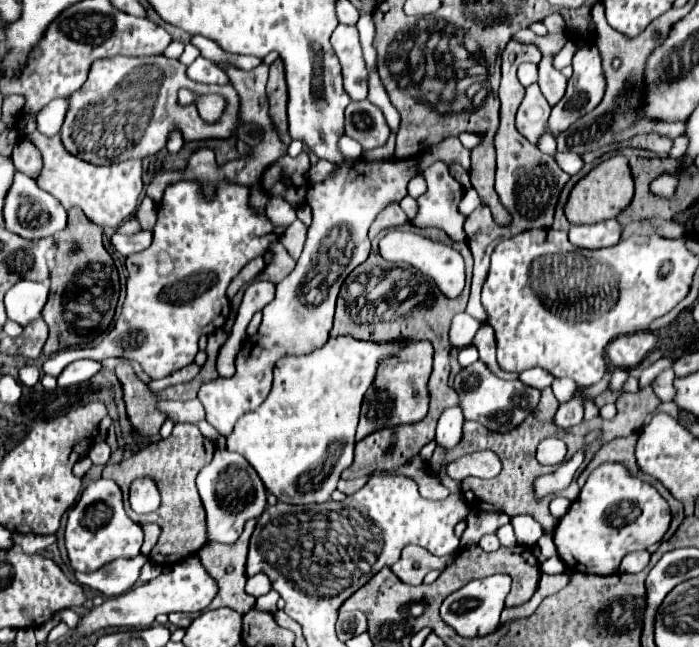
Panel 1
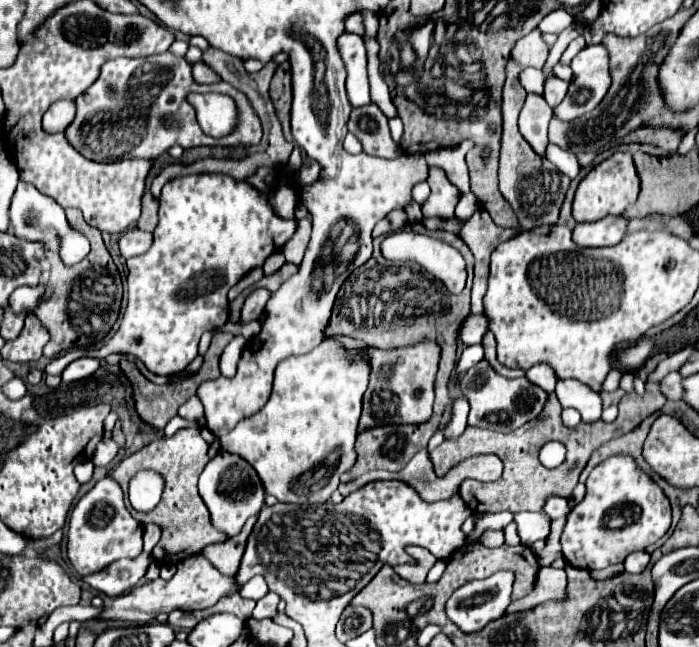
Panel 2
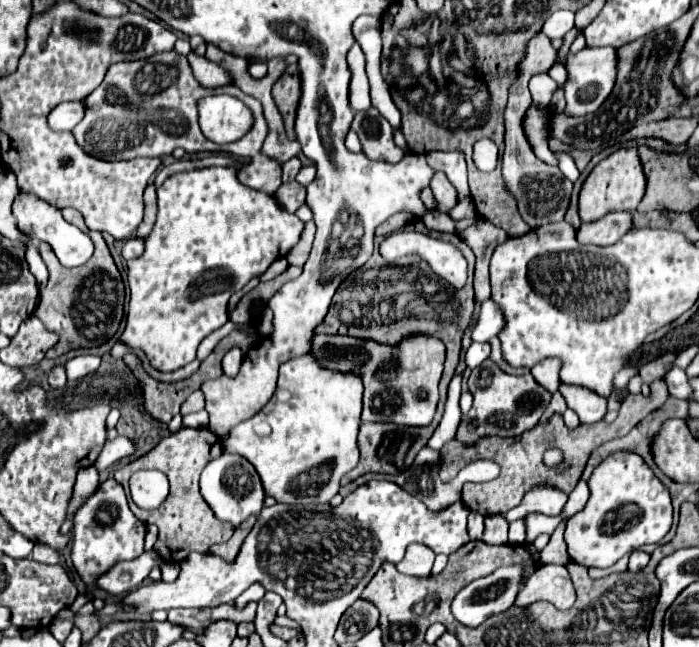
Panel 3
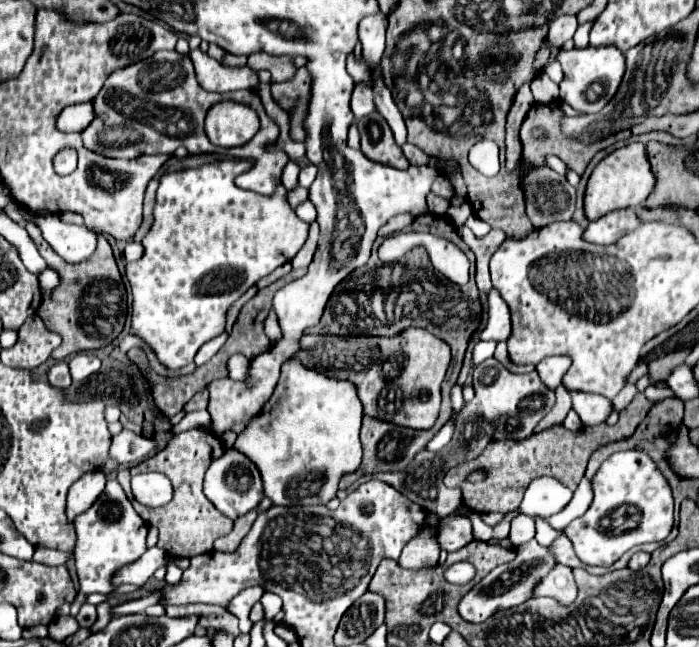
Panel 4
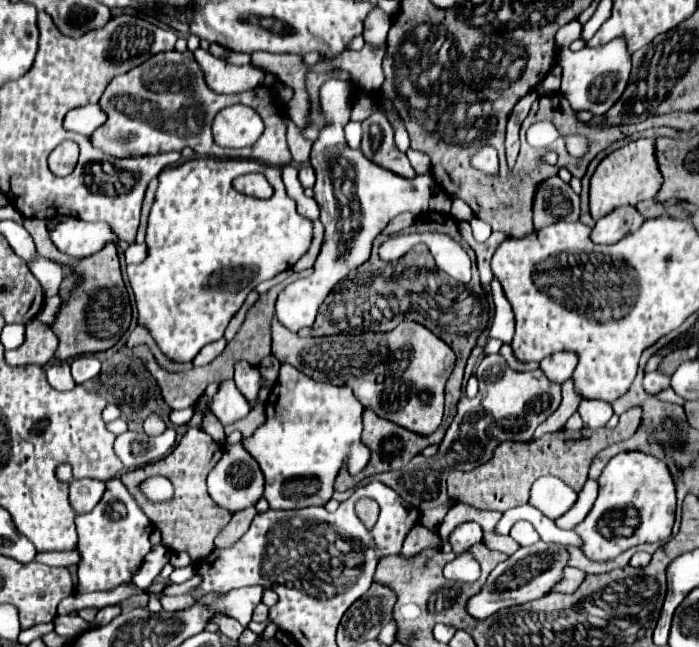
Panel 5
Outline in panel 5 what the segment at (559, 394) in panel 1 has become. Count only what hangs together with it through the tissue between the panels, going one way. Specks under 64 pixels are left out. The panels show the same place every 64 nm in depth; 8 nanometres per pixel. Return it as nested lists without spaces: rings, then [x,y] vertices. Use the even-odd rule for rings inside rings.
[[[582,398],[578,404],[578,414],[584,420],[584,426],[588,428],[602,428],[614,414],[612,406],[604,400],[586,400]]]

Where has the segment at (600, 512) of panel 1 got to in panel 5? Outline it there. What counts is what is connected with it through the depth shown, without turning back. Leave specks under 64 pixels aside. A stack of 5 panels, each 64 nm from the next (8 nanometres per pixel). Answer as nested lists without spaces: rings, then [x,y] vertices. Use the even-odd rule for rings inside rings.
[[[620,452],[602,470],[594,508],[574,532],[582,538],[580,548],[588,560],[608,562],[632,546],[666,540],[672,532],[674,510],[676,492],[666,464],[642,452]]]

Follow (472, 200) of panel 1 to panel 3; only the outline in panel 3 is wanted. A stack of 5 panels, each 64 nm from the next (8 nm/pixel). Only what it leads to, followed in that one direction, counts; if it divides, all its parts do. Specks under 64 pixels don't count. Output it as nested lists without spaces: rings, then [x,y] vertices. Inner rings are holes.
[[[468,196],[468,198],[460,200],[460,204],[458,204],[458,206],[454,206],[454,210],[450,212],[450,216],[452,216],[454,220],[462,220],[462,218],[474,218],[474,216],[476,216],[476,208],[474,208],[472,198]]]

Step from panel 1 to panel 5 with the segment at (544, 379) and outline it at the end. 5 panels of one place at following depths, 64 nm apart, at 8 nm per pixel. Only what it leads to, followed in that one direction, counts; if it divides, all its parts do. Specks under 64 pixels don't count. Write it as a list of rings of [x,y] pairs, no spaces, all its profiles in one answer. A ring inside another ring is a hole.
[[[558,352],[558,354],[544,358],[540,362],[540,368],[550,382],[562,384],[564,380],[568,380],[572,376],[576,362],[578,362],[578,358],[574,358],[572,352]]]

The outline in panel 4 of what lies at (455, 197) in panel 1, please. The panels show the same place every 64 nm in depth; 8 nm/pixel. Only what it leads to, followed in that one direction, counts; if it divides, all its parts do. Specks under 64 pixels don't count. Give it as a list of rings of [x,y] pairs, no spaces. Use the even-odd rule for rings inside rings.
[[[440,174],[440,176],[434,180],[432,192],[434,192],[436,196],[446,198],[446,200],[452,200],[452,198],[454,198],[454,188],[452,188],[452,184],[450,184],[450,180],[448,180],[446,174]]]

